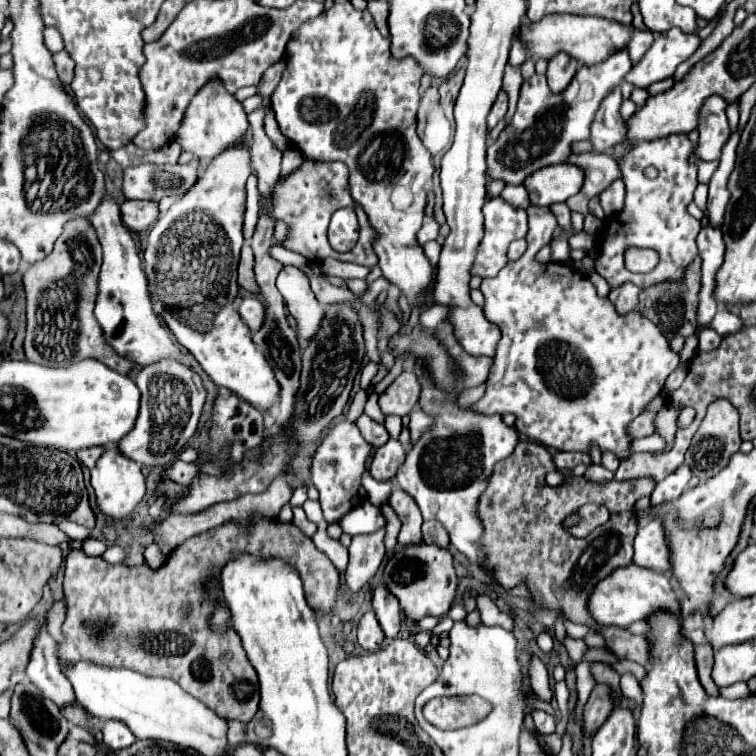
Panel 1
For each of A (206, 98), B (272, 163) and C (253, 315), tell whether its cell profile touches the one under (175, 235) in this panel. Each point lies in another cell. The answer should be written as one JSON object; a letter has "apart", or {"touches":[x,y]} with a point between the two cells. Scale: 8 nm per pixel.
{"A":{"touches":[228,146]},"B":{"touches":[249,153]},"C":{"touches":[243,321]}}

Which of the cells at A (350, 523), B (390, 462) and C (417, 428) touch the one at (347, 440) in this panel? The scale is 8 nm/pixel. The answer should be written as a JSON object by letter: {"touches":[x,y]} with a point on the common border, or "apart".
{"A":{"touches":[351,509]},"B":{"touches":[369,458]},"C":"apart"}

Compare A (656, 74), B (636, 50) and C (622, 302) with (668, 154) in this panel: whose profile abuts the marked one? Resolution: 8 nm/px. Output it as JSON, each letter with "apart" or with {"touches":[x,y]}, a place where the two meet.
{"A":"apart","B":"apart","C":{"touches":[627,283]}}

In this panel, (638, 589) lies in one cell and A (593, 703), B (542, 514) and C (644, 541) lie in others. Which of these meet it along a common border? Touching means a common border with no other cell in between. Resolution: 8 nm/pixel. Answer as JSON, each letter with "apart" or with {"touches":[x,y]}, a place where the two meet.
{"A":"apart","B":{"touches":[589,597]},"C":{"touches":[650,568]}}

